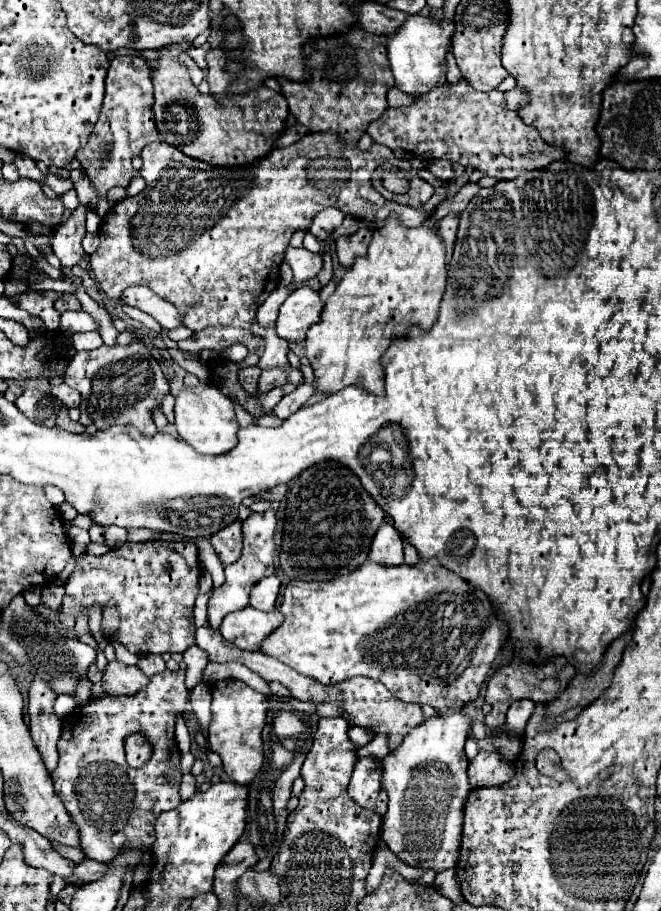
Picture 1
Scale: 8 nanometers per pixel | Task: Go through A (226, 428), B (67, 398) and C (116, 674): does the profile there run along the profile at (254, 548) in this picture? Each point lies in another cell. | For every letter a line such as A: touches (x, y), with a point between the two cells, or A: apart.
A: apart
B: apart
C: apart

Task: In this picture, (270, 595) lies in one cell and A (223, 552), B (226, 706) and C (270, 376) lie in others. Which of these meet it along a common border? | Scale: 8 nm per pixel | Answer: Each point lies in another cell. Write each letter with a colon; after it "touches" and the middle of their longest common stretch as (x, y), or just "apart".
A: apart
B: apart
C: apart

